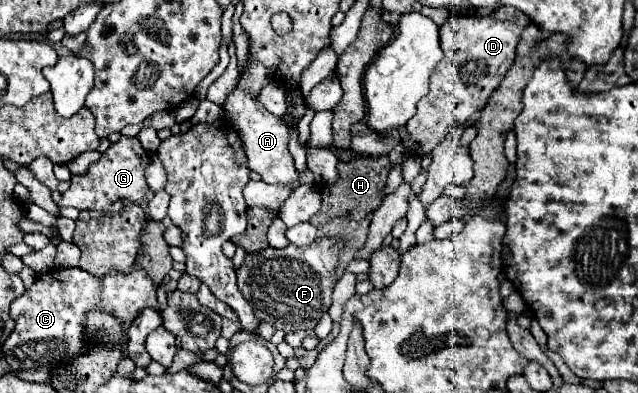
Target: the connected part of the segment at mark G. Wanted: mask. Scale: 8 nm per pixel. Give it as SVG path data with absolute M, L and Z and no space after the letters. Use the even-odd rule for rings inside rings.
M120 137L120 141L112 143L102 157L88 167L86 173L74 175L72 185L66 193L62 193L62 201L58 207L76 207L76 209L88 209L98 213L108 213L108 207L118 199L128 201L142 201L148 193L148 183L144 179L144 169L150 163L150 155L142 149L140 141L136 137Z

